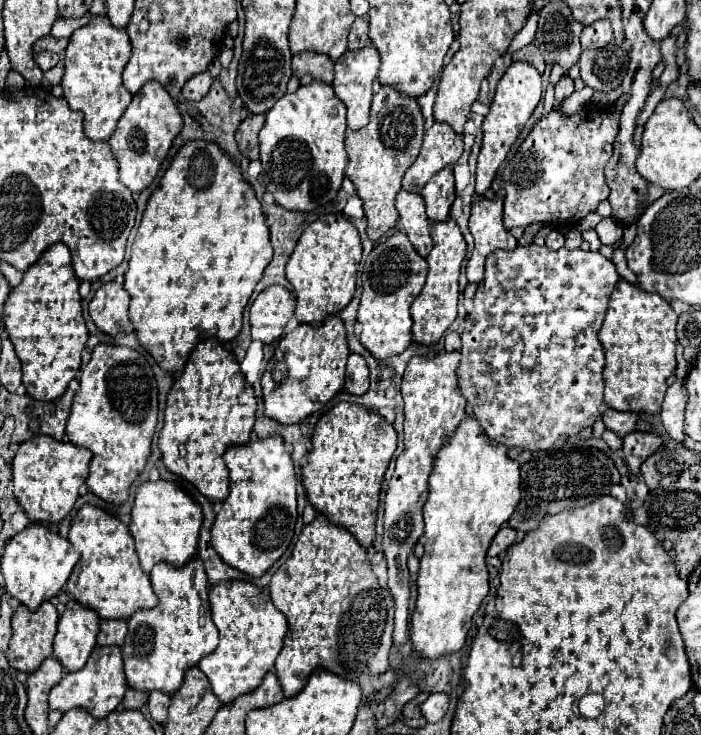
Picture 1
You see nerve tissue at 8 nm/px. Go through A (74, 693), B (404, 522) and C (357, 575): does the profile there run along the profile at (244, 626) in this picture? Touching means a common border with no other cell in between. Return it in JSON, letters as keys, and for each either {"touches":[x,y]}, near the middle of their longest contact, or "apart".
{"A":"apart","B":"apart","C":{"touches":[286,631]}}

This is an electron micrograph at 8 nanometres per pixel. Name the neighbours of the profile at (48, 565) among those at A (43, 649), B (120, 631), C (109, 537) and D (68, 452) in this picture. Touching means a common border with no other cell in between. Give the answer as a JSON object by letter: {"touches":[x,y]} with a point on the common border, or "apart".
{"A":{"touches":[33,609]},"B":"apart","C":{"touches":[75,564]},"D":{"touches":[39,523]}}

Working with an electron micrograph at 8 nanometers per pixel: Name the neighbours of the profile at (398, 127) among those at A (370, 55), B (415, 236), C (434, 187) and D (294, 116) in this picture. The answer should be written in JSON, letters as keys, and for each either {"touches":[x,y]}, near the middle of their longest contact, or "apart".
{"A":{"touches":[369,117]},"B":{"touches":[396,207]},"C":"apart","D":{"touches":[346,154]}}

